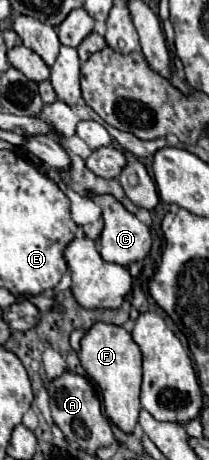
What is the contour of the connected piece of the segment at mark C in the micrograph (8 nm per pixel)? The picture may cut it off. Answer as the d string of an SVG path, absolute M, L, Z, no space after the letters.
M88 194L92 198L94 204L98 204L102 208L102 218L104 218L104 228L100 234L100 254L106 262L114 262L114 264L130 264L130 262L138 262L144 260L146 254L150 252L152 246L152 238L150 238L150 230L144 222L140 222L136 218L136 214L128 212L114 196L110 194Z

